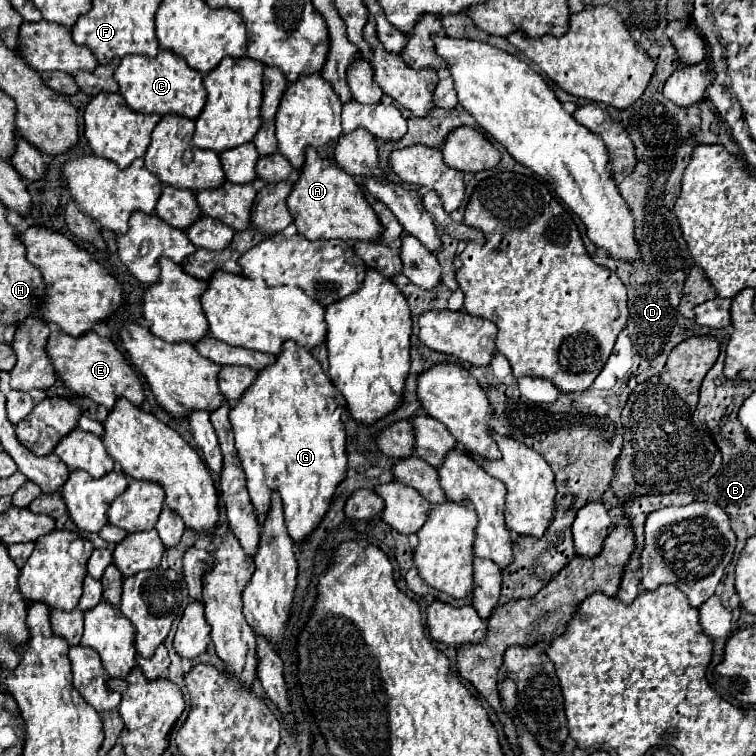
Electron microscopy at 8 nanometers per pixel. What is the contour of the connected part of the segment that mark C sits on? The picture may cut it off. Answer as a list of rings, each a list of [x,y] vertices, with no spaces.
[[[161,50],[155,58],[139,54],[125,56],[115,70],[115,80],[119,84],[119,94],[125,98],[127,106],[141,114],[177,114],[195,120],[207,100],[201,72],[191,72],[185,66],[185,60],[177,60],[173,52],[165,50]]]

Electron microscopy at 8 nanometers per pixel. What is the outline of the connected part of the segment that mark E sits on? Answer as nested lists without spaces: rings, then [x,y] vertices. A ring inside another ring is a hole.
[[[55,332],[47,340],[47,348],[55,372],[63,378],[65,386],[75,394],[87,396],[93,402],[105,406],[107,410],[113,410],[119,398],[127,398],[135,406],[141,406],[145,402],[145,390],[137,370],[129,366],[123,352],[117,350],[117,346],[109,338],[101,338],[95,332],[89,332],[81,338],[71,338],[63,332]]]

